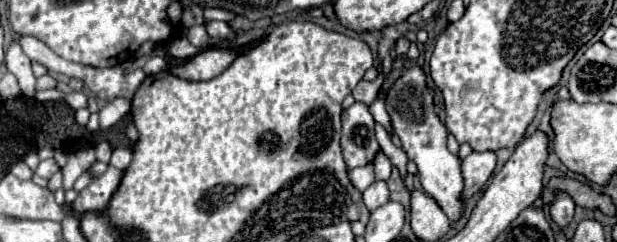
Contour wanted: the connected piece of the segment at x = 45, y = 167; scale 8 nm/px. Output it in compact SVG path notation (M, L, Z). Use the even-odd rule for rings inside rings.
M54 159L40 161L40 165L38 165L38 169L36 169L36 173L38 173L40 177L46 177L46 179L50 179L56 171L60 171L60 167L58 167L58 163L56 163Z

